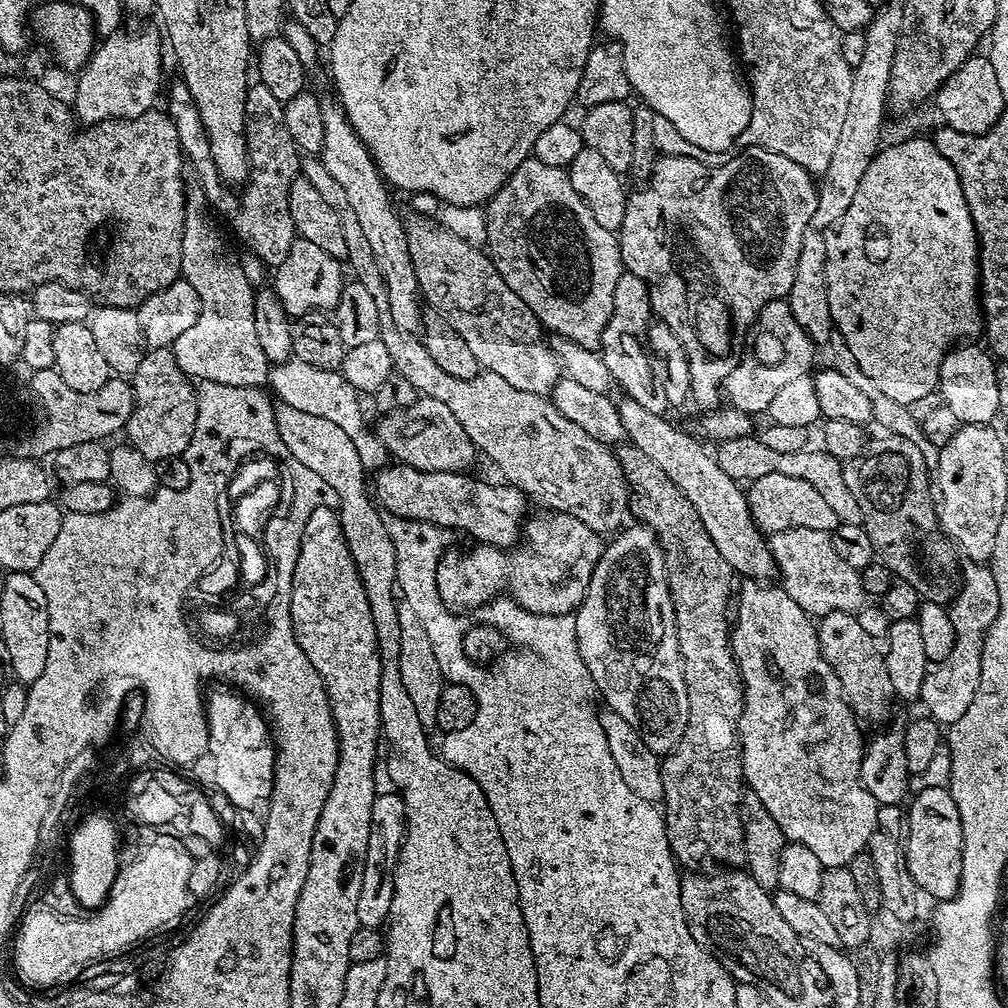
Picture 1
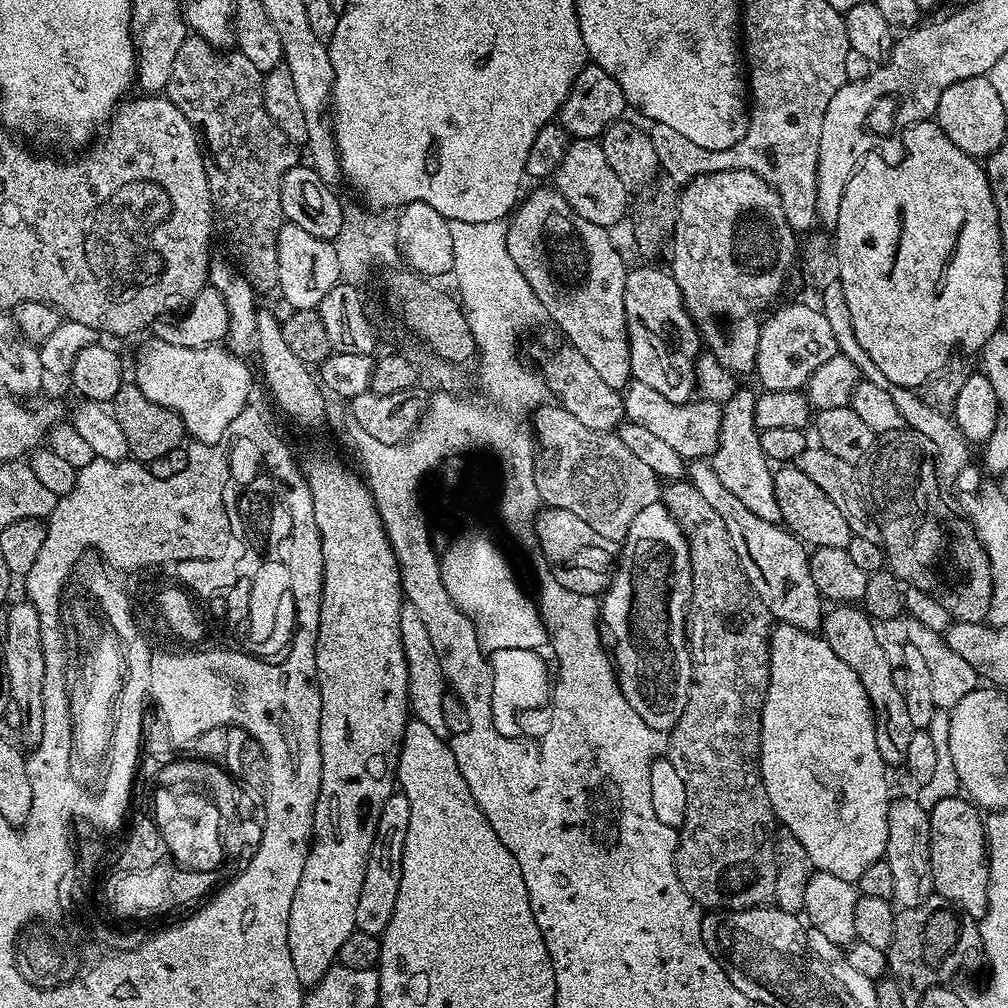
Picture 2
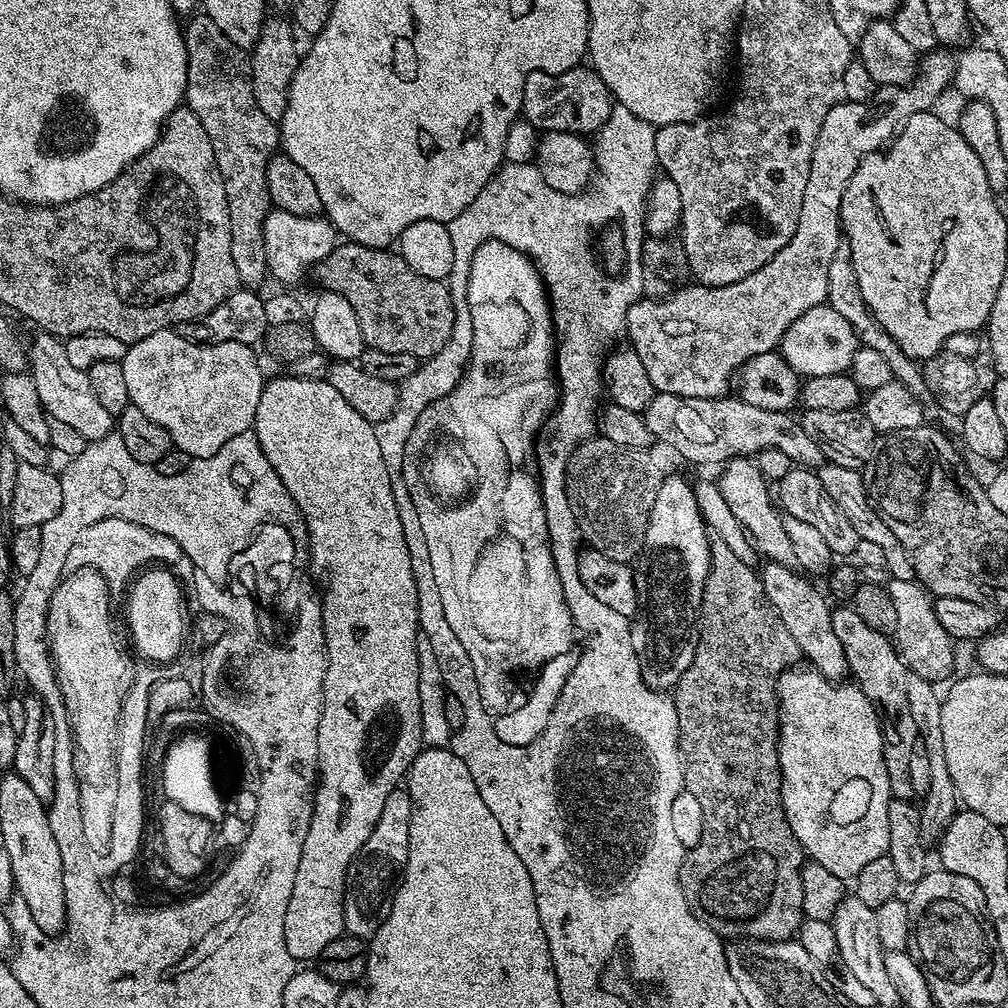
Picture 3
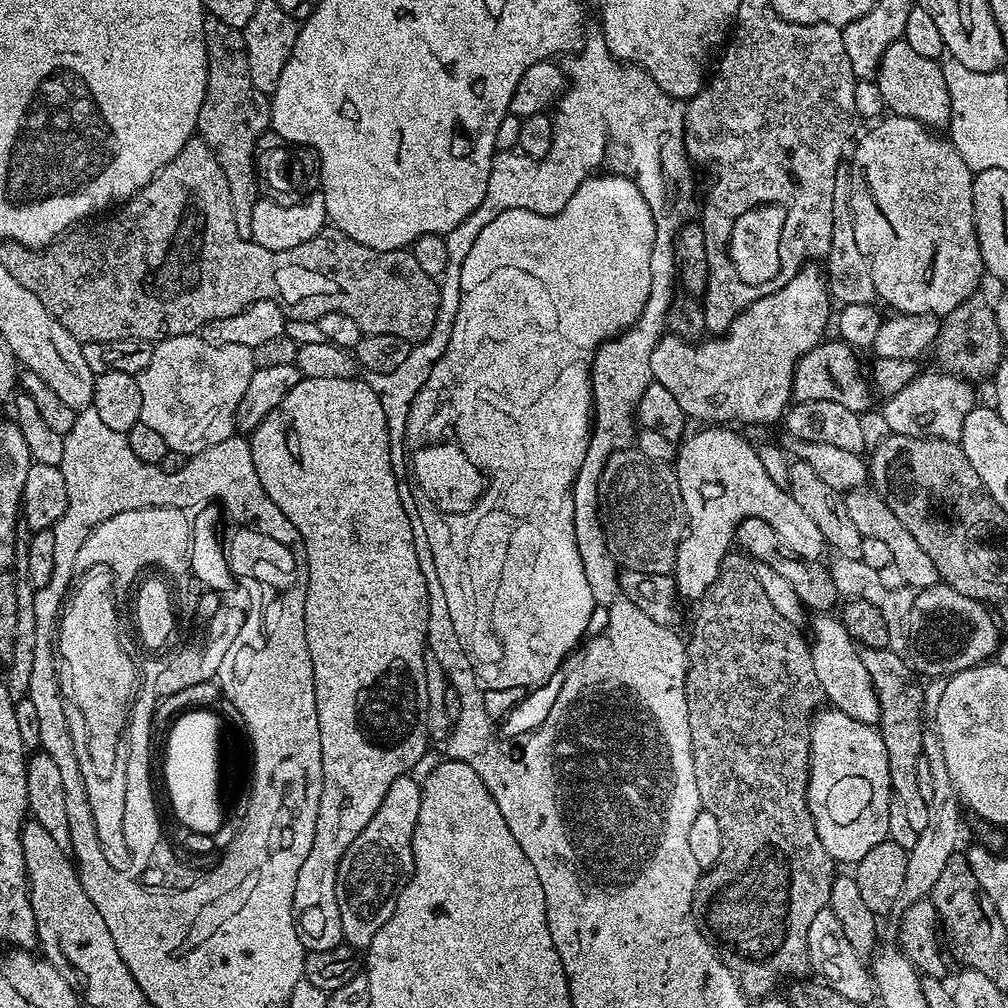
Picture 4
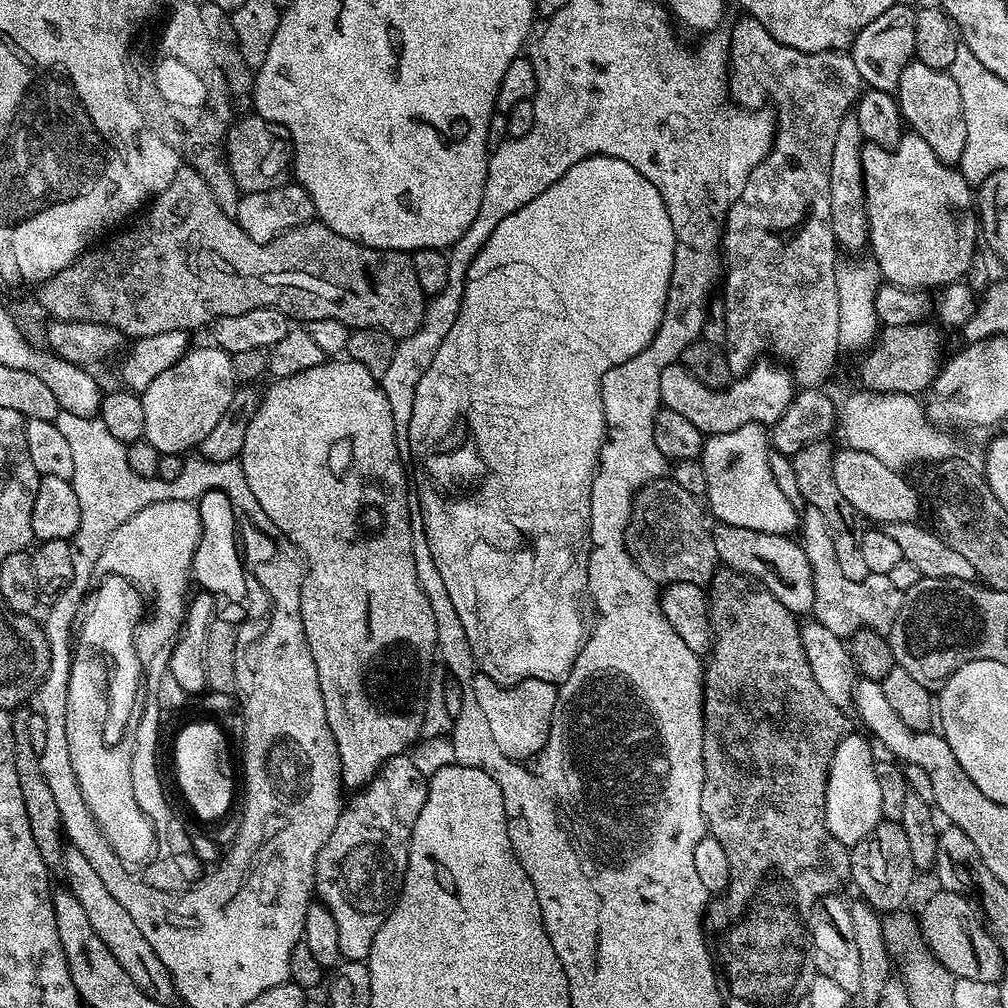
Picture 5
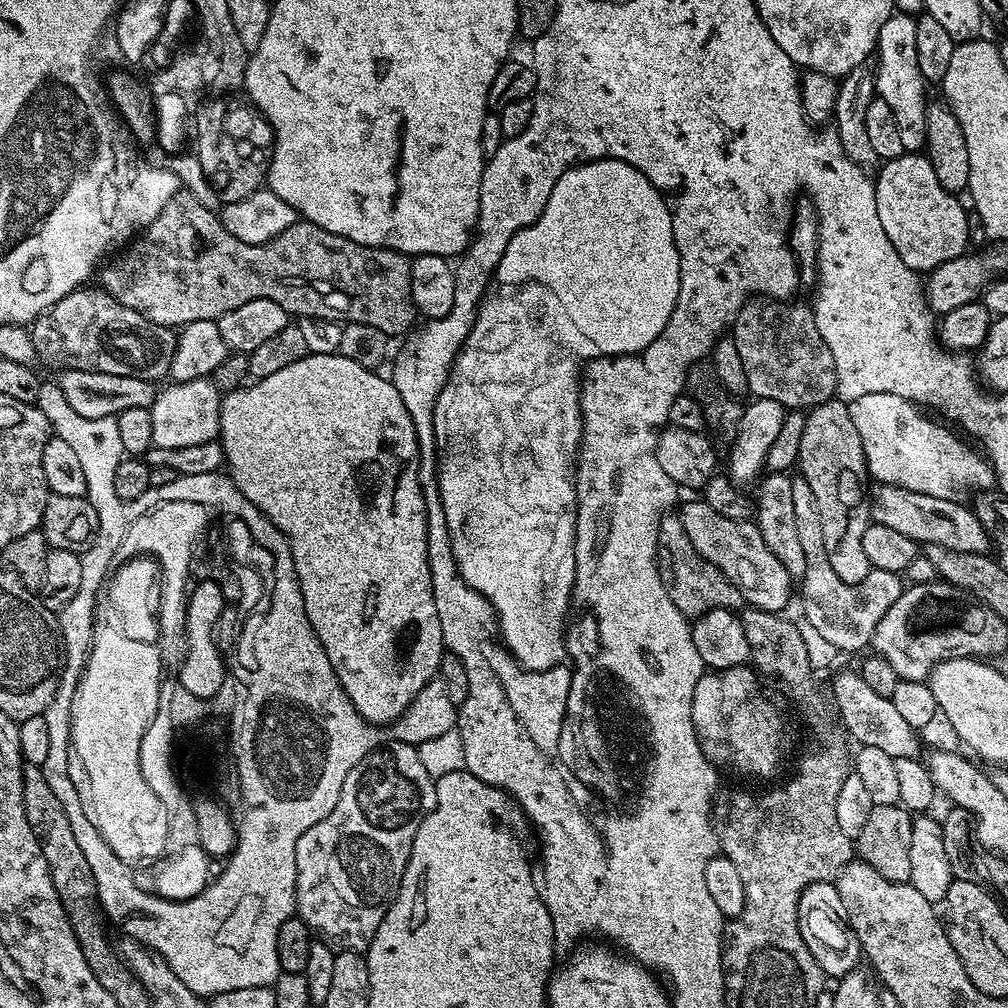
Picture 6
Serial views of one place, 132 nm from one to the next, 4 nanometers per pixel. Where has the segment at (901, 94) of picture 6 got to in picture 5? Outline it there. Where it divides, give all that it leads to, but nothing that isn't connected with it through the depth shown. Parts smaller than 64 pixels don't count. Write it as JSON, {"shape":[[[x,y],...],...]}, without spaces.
{"shape":[[[907,3],[902,6],[894,6],[890,10],[886,10],[886,14],[878,14],[878,18],[874,18],[874,22],[870,22],[870,26],[866,26],[857,34],[856,40],[851,46],[850,55],[861,81],[869,89],[895,93],[902,70],[907,64],[912,63],[916,54],[914,46],[915,17],[915,11]]]}

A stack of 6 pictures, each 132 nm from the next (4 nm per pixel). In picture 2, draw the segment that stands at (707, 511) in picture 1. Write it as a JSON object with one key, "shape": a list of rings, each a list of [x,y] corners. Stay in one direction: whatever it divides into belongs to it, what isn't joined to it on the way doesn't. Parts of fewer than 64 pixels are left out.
{"shape":[[[693,459],[687,465],[686,476],[706,502],[721,515],[722,522],[729,531],[730,542],[734,545],[734,554],[738,554],[738,562],[742,562],[742,570],[750,586],[754,586],[758,598],[766,602],[766,610],[770,610],[773,621],[806,632],[819,633],[824,622],[826,604],[810,574],[809,549],[780,524],[766,522],[743,506],[719,481],[709,461]]]}

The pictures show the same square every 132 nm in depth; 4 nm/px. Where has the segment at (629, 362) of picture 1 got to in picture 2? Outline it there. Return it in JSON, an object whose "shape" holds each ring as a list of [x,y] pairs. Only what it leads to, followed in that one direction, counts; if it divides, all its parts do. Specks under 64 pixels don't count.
{"shape":[[[636,268],[632,272],[631,269],[624,278],[624,313],[633,377],[668,400],[687,401],[697,383],[696,362],[702,352],[702,341],[671,271]]]}

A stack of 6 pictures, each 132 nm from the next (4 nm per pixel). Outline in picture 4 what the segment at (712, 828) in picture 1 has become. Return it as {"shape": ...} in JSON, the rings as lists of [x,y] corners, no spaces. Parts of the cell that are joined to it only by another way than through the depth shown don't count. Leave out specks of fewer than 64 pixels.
{"shape":[[[729,551],[722,558],[718,578],[708,587],[708,592],[695,605],[696,621],[692,624],[692,637],[687,637],[686,651],[688,653],[688,673],[684,679],[686,694],[686,714],[690,722],[690,746],[694,758],[694,778],[698,782],[700,806],[705,812],[714,816],[718,822],[721,834],[720,853],[716,865],[707,869],[696,881],[694,898],[692,899],[692,920],[696,929],[703,934],[704,939],[713,945],[721,962],[736,975],[740,983],[740,991],[748,998],[764,998],[772,992],[787,976],[804,978],[809,975],[808,962],[808,927],[814,922],[814,914],[820,908],[828,907],[830,890],[834,879],[834,861],[830,853],[824,849],[816,833],[812,815],[808,809],[808,755],[810,754],[810,734],[812,721],[822,704],[822,693],[818,674],[814,674],[812,649],[809,641],[799,636],[797,627],[787,622],[774,606],[770,604],[758,581],[754,578],[750,567],[749,557],[739,551]]]}

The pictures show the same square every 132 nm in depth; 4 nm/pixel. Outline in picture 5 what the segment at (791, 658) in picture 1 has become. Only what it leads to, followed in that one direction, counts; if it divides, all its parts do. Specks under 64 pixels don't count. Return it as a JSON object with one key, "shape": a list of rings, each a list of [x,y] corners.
{"shape":[[[852,735],[841,736],[836,743],[836,749],[832,751],[832,757],[828,760],[828,777],[824,791],[824,825],[829,834],[845,846],[862,842],[866,834],[870,834],[880,825],[883,817],[882,786],[877,775],[877,765],[872,760],[873,745],[867,735]]]}

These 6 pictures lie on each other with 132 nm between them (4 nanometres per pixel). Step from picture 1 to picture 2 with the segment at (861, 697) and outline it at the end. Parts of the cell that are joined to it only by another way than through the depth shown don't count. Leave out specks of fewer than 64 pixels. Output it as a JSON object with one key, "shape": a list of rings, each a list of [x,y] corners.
{"shape":[[[840,604],[832,606],[824,613],[822,635],[827,640],[830,650],[846,662],[858,674],[862,686],[866,690],[869,702],[872,703],[872,711],[876,717],[876,737],[878,738],[878,754],[882,754],[885,765],[904,766],[907,762],[910,738],[913,734],[910,714],[906,710],[906,698],[904,689],[892,677],[892,664],[888,661],[888,652],[880,645],[876,637],[877,625],[867,615],[863,607],[852,604]]]}

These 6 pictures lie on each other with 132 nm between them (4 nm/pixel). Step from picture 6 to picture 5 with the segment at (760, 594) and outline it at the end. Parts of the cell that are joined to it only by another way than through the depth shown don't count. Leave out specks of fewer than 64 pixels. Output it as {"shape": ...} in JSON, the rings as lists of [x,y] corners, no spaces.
{"shape":[[[721,527],[715,533],[714,543],[719,563],[725,568],[731,568],[733,572],[747,576],[759,587],[766,589],[786,610],[793,614],[806,614],[812,612],[814,604],[814,592],[812,571],[810,562],[806,558],[803,547],[796,544],[788,536],[771,536],[762,534],[754,528],[730,528]]]}

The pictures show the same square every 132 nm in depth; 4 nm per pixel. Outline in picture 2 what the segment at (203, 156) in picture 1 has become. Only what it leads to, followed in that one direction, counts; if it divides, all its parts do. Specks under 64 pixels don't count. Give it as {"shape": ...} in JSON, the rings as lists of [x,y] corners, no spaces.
{"shape":[[[195,34],[188,35],[182,42],[174,58],[166,89],[167,100],[174,102],[174,106],[178,106],[178,110],[182,110],[188,121],[195,124],[202,133],[203,143],[214,165],[209,171],[208,181],[211,184],[212,202],[219,227],[220,224],[224,227],[224,236],[228,239],[228,248],[232,251],[231,259],[235,267],[256,294],[275,293],[279,289],[278,234],[286,222],[282,214],[280,187],[286,170],[302,160],[301,149],[300,152],[296,149],[299,148],[297,141],[280,138],[281,134],[270,134],[268,140],[268,130],[270,126],[274,126],[274,122],[264,109],[263,89],[264,73],[258,70],[258,66],[254,66],[254,62],[250,62],[250,58],[246,58],[246,54],[238,50],[217,50],[208,40]]]}

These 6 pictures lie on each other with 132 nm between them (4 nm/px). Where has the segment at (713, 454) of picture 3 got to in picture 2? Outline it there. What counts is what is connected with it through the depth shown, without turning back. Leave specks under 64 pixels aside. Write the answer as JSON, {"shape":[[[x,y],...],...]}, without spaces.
{"shape":[[[632,379],[623,391],[625,419],[643,426],[650,434],[668,443],[685,460],[705,459],[716,452],[720,440],[721,405],[717,401],[696,398],[685,402],[668,400],[641,380]]]}

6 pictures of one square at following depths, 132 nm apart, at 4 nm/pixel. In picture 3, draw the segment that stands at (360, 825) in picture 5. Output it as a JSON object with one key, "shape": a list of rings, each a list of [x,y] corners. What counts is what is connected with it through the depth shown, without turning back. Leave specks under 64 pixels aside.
{"shape":[[[396,787],[386,798],[382,814],[362,850],[348,867],[344,883],[344,931],[347,935],[357,936],[367,941],[386,922],[396,897],[396,889],[404,879],[408,865],[408,847],[410,846],[410,818],[412,817],[412,799],[403,787]]]}

